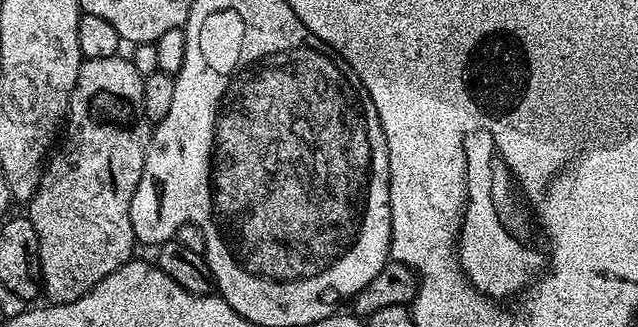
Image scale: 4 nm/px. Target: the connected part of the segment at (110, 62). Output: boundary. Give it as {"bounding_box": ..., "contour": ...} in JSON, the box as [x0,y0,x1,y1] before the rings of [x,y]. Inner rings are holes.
{"bounding_box":[28,57,152,306],"contour":[[[122,57],[87,58],[83,61],[80,76],[76,76],[76,88],[70,97],[70,108],[64,123],[64,137],[61,139],[61,142],[63,141],[62,147],[60,147],[60,142],[57,147],[57,150],[59,149],[58,155],[56,155],[56,150],[53,157],[45,163],[42,171],[42,182],[38,186],[36,196],[28,204],[28,210],[30,210],[28,211],[28,217],[32,228],[36,228],[36,236],[40,244],[40,256],[38,259],[42,269],[42,290],[44,294],[50,297],[47,299],[56,306],[84,296],[89,290],[96,288],[96,284],[100,284],[100,280],[104,280],[104,276],[108,276],[116,268],[120,268],[125,262],[131,261],[135,257],[136,231],[132,228],[130,205],[132,204],[132,196],[138,191],[140,176],[146,172],[146,153],[152,141],[152,118],[150,122],[149,116],[146,115],[146,86],[142,83],[145,82],[144,75],[137,71],[129,57]]]}

